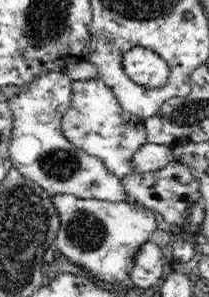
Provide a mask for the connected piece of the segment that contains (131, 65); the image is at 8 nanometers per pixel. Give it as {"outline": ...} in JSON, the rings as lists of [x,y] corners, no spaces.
{"outline":[[[143,47],[124,54],[124,67],[131,80],[145,86],[163,86],[170,74],[163,58]]]}

